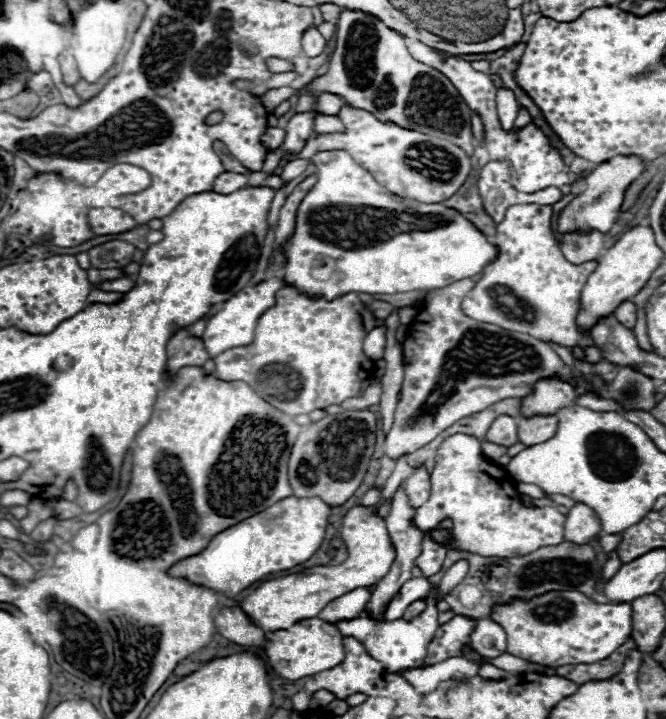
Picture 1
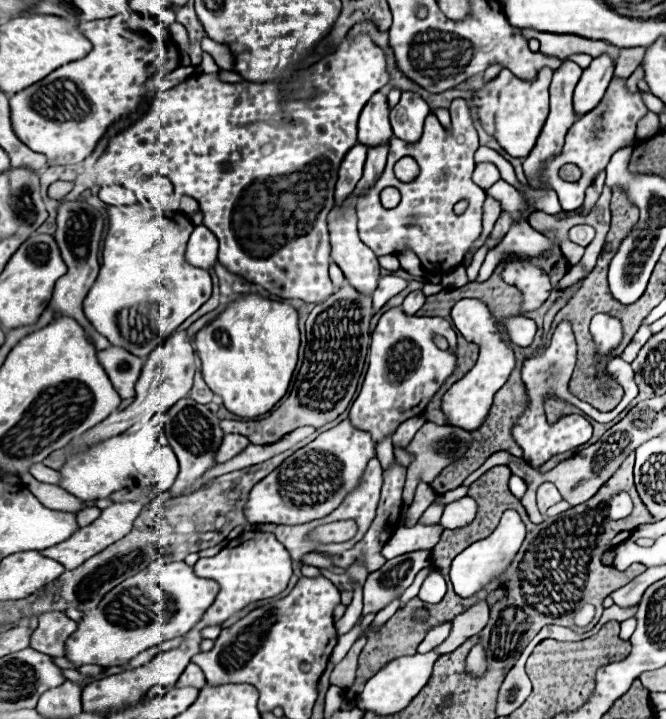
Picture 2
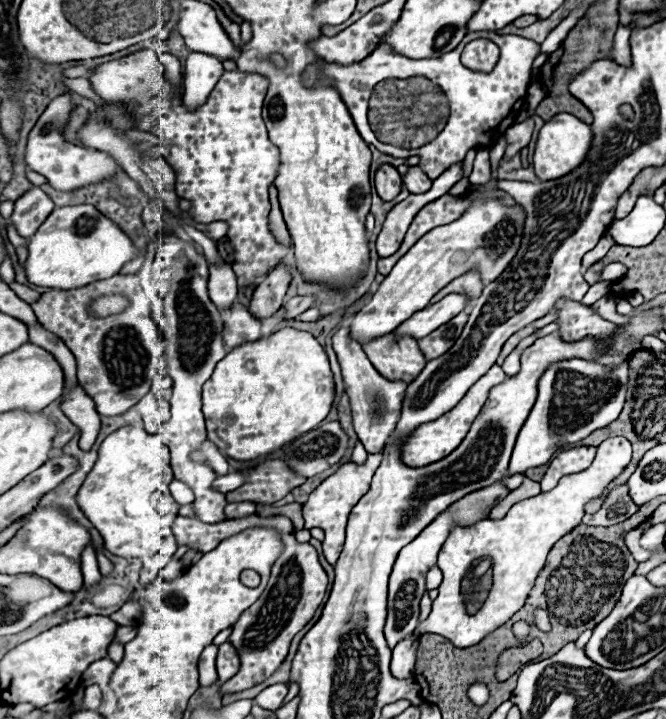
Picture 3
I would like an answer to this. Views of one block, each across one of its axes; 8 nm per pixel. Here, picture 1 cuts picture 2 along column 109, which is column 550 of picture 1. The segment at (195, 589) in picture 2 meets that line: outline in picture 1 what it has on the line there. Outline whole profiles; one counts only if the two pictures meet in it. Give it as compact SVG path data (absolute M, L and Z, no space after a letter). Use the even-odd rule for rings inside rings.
M548 592L532 598L530 602L514 600L508 606L496 606L492 620L498 622L508 636L508 654L542 666L564 666L564 664L592 664L608 658L620 648L632 632L632 608L630 604L596 604L580 592Z

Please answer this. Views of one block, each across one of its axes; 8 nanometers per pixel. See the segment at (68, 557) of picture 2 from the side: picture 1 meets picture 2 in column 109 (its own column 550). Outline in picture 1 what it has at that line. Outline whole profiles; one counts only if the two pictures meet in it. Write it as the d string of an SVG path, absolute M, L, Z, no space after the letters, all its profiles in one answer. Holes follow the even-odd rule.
M448 436L436 454L436 466L430 472L430 498L414 514L414 524L426 532L438 526L444 518L452 518L452 534L436 530L438 542L452 540L460 550L480 556L512 558L536 552L542 546L564 542L564 516L554 506L526 508L520 504L520 494L510 484L510 474L482 458L482 444L474 436Z

